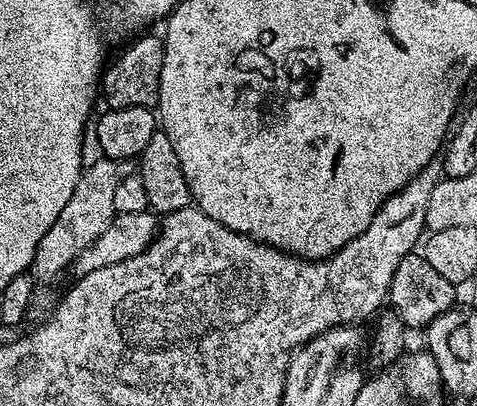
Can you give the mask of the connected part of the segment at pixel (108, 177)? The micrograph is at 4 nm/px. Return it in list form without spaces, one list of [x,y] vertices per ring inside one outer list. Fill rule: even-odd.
[[[106,158],[82,170],[75,185],[75,193],[71,193],[71,201],[63,205],[63,213],[59,213],[55,225],[51,225],[51,229],[43,233],[43,241],[39,241],[39,249],[31,268],[31,274],[38,284],[53,283],[64,271],[68,272],[73,262],[83,253],[83,249],[90,247],[95,237],[99,237],[99,233],[103,233],[107,225],[111,225],[113,216],[117,214],[115,189],[119,186],[119,181],[134,174],[134,171],[132,162]]]

